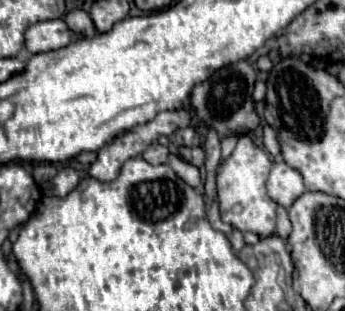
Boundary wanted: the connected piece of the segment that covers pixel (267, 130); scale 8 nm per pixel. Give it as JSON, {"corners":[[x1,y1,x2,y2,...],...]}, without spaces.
{"corners":[[264,125,264,147,270,155,278,155,280,153,280,145,278,145,278,135,270,125]]}

